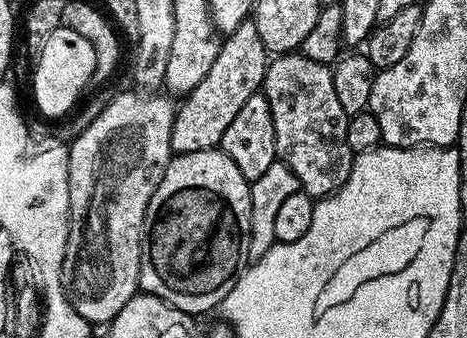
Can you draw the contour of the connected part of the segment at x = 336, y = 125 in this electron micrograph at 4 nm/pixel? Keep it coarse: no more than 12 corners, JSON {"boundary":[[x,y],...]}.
{"boundary":[[300,52],[265,69],[280,161],[315,200],[347,180],[350,115],[332,69]]}

